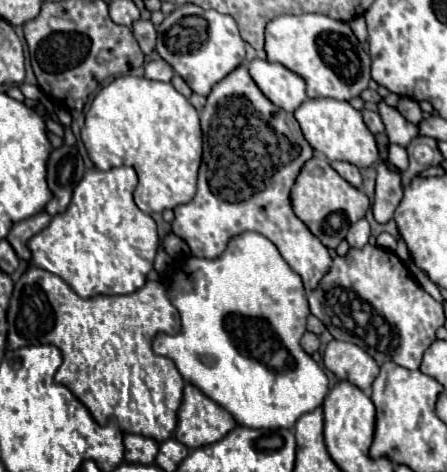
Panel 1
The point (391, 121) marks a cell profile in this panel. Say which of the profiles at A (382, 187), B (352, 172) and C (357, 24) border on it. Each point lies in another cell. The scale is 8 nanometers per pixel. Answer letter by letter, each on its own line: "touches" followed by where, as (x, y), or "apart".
A: apart
B: apart
C: apart

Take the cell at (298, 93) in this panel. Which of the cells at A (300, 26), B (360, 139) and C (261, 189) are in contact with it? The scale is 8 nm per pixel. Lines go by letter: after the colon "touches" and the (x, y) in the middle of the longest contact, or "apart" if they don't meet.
A: touches (291, 71)
B: touches (300, 105)
C: touches (264, 92)

